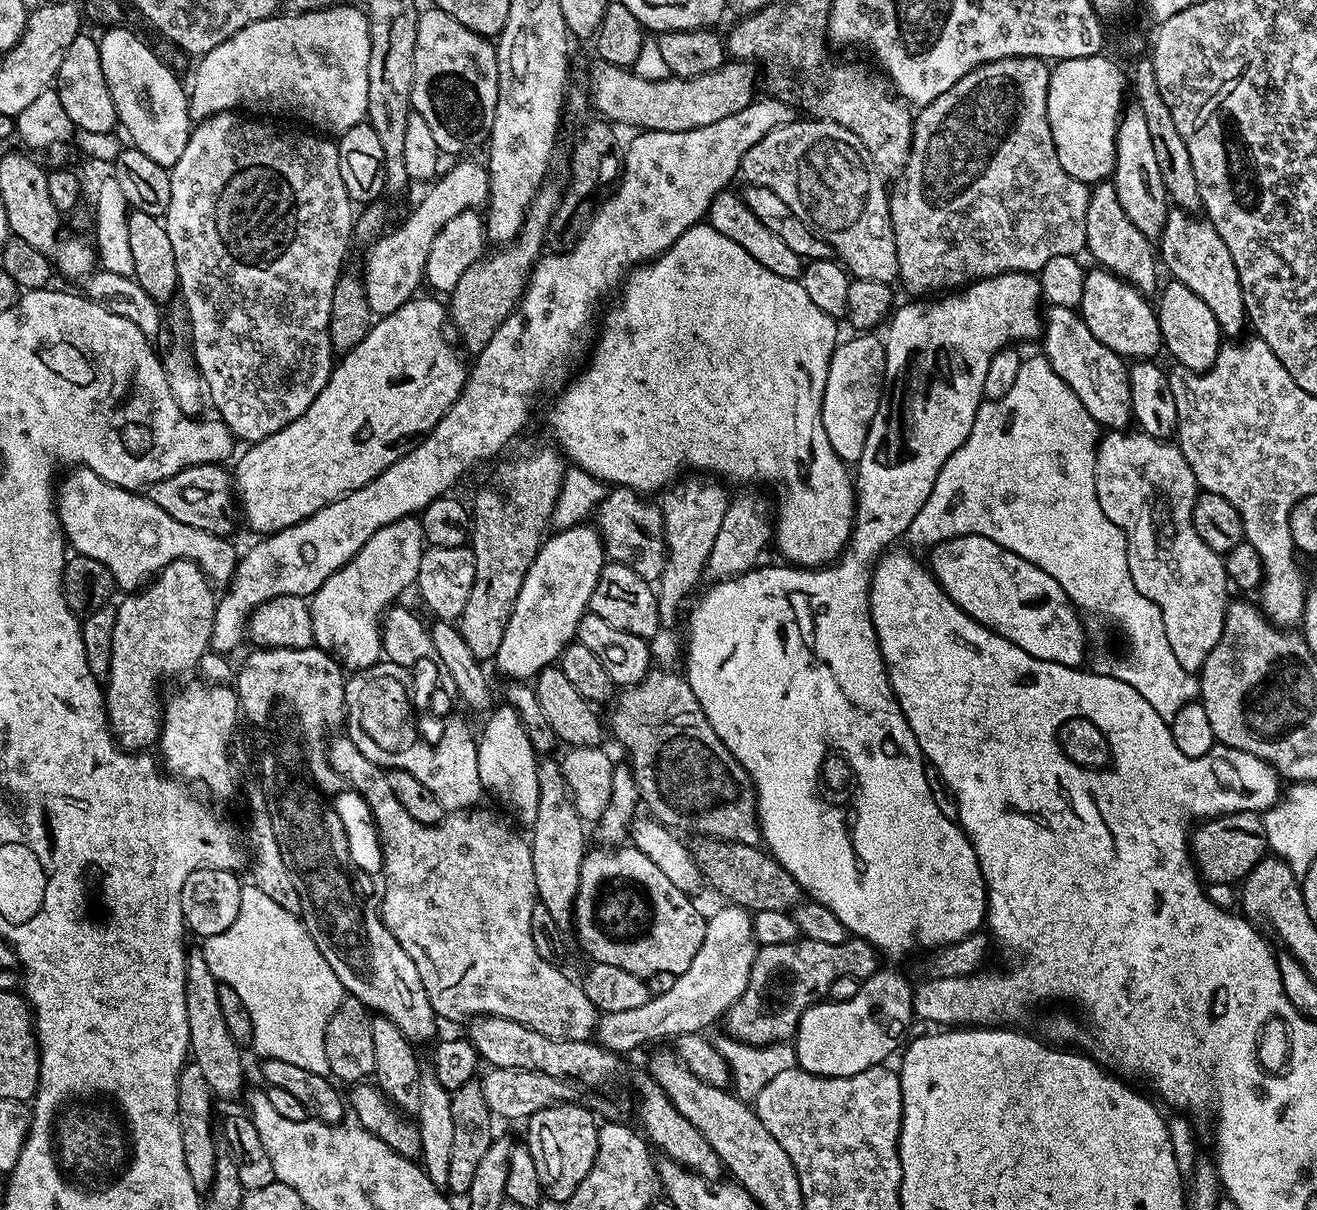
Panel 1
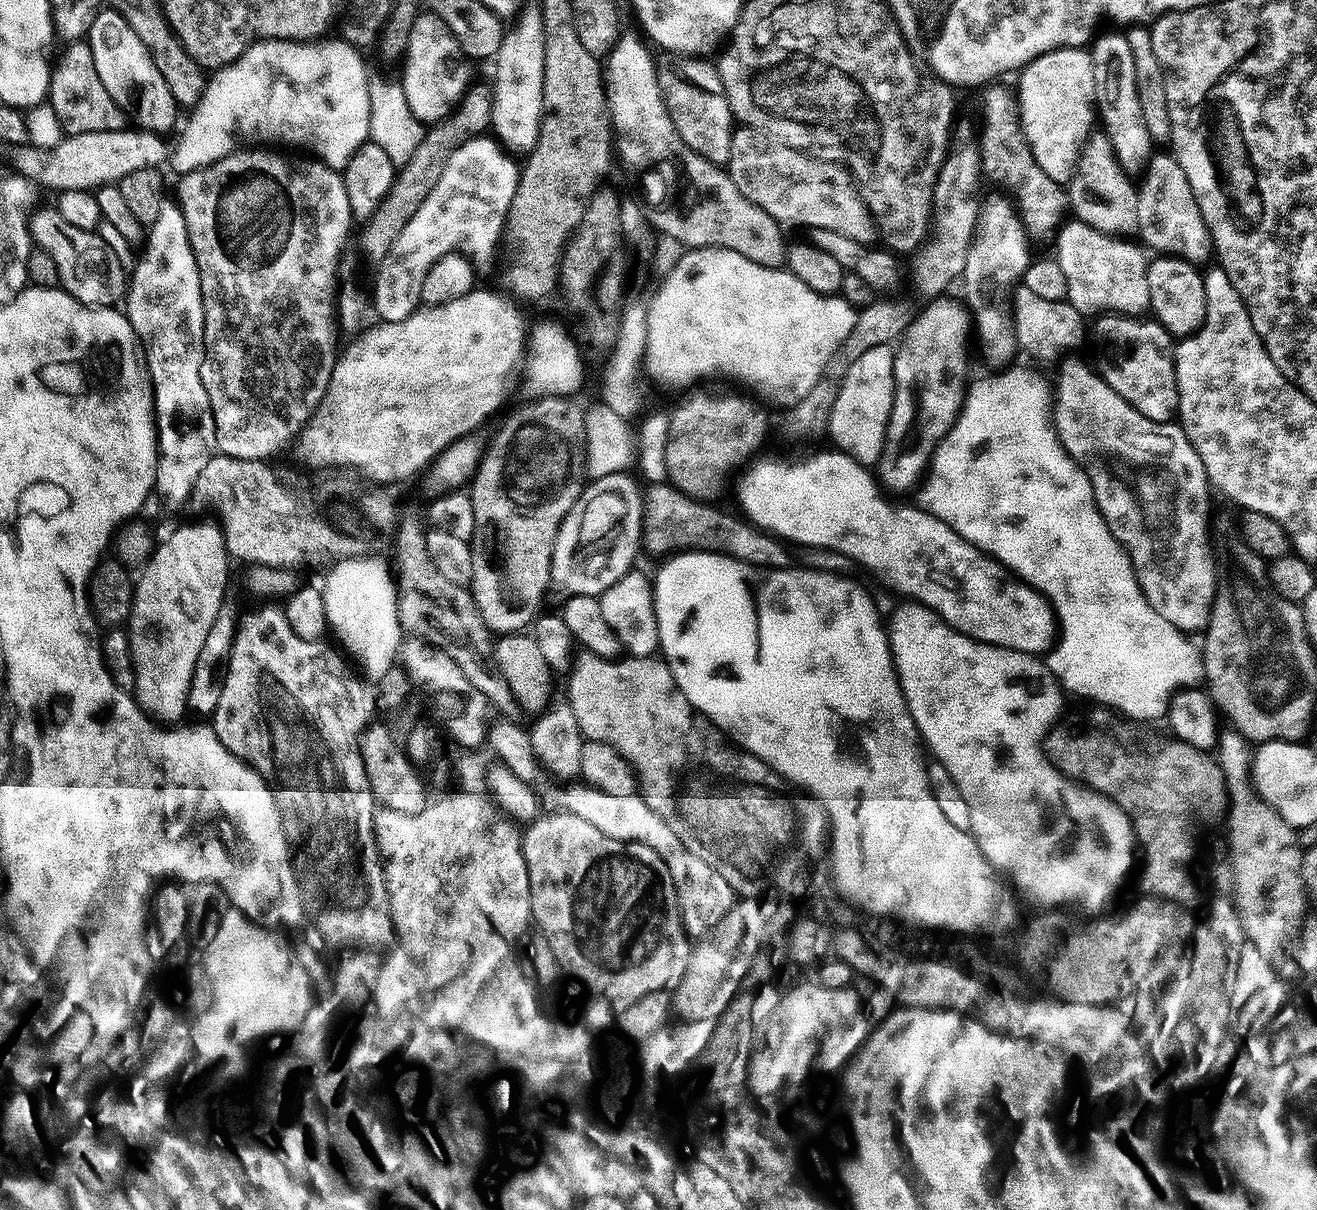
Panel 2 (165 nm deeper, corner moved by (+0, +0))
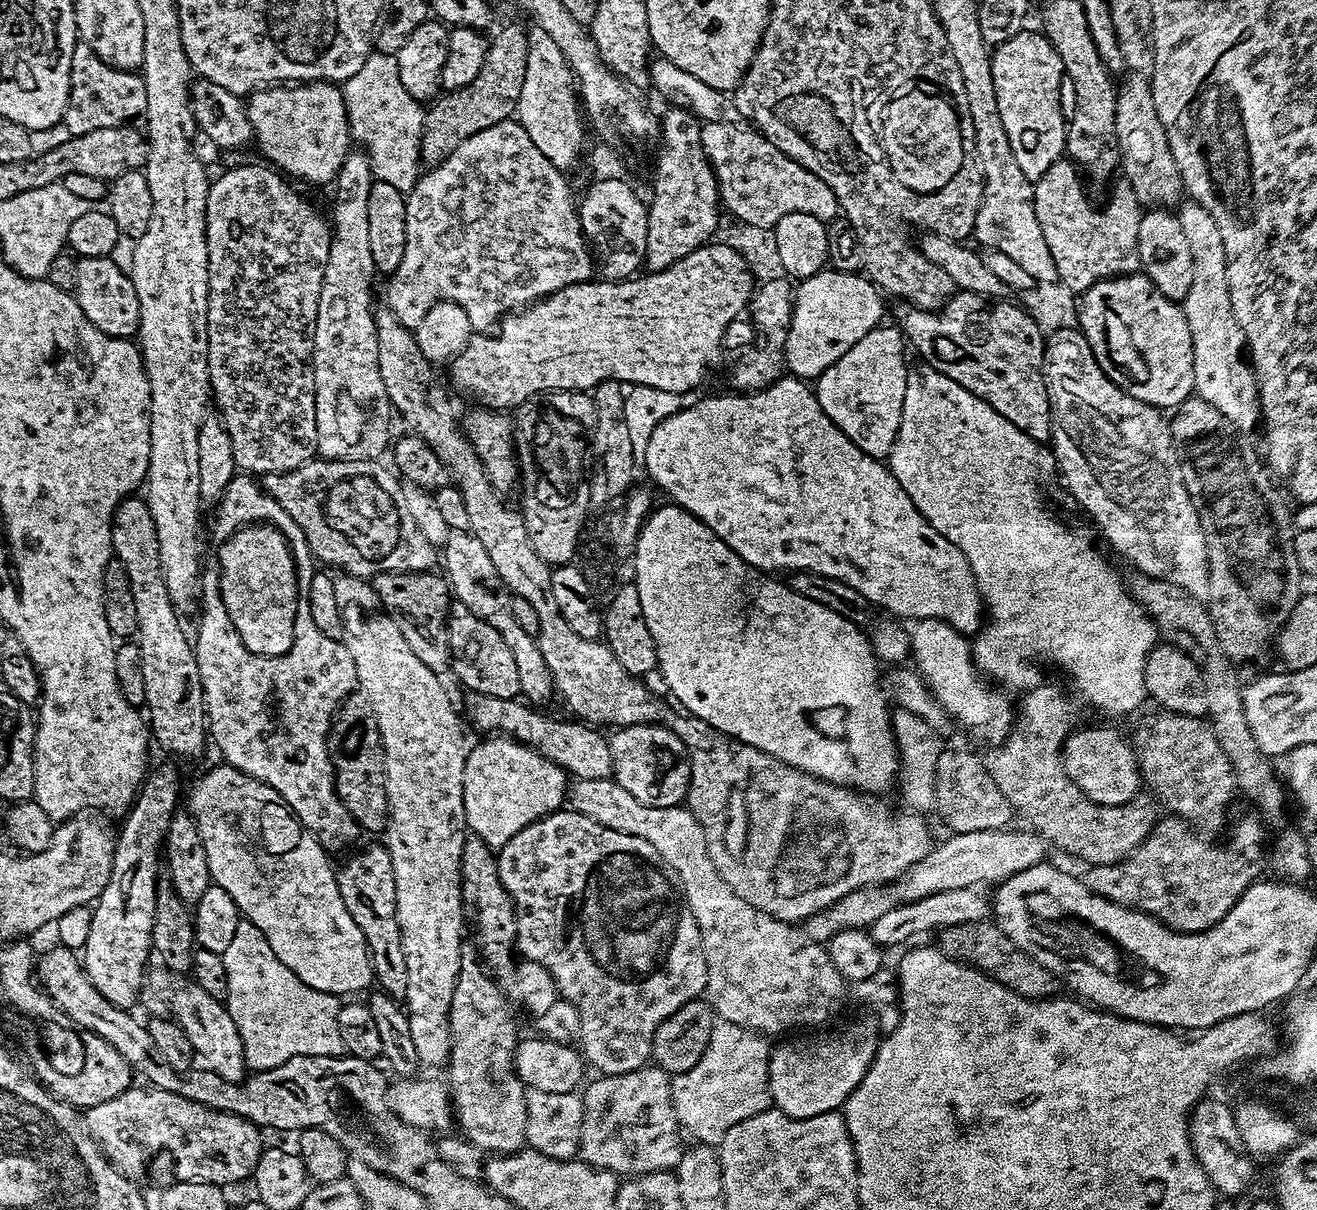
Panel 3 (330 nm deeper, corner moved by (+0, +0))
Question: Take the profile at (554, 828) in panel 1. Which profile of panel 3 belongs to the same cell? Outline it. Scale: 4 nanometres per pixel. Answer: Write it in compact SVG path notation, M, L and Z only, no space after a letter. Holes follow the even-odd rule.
M449 531L446 542L442 546L442 568L455 599L470 614L474 614L482 622L494 626L494 630L498 630L498 634L502 634L502 642L506 642L506 646L510 646L510 650L514 654L514 663L518 665L518 682L521 693L525 697L527 695L544 696L548 691L551 693L554 688L552 674L550 666L546 666L546 658L542 658L542 650L537 637L526 633L518 624L512 605L513 595L502 582L502 578L498 578L498 569L495 568L494 561L490 559L490 554L486 554L482 542L478 542L478 538L472 535L471 531Z

